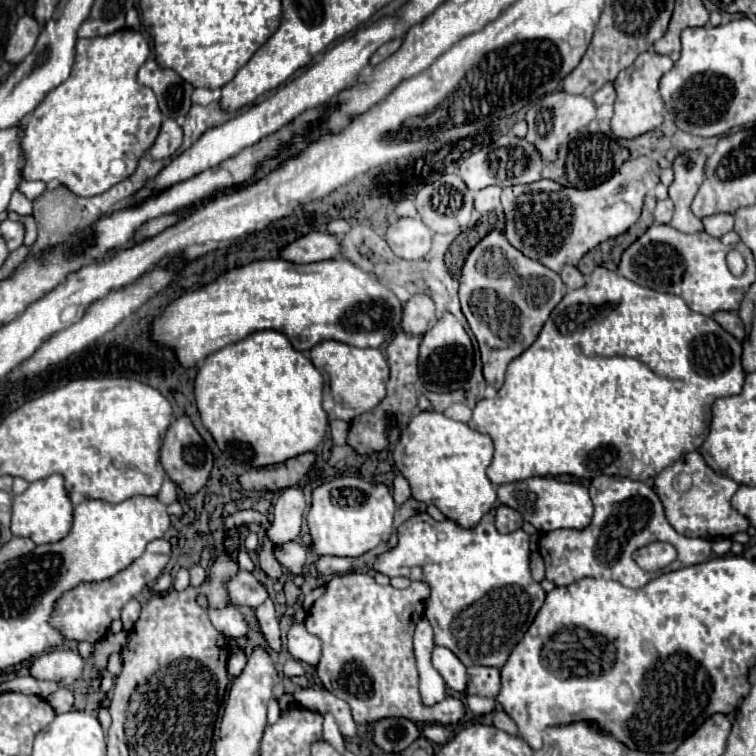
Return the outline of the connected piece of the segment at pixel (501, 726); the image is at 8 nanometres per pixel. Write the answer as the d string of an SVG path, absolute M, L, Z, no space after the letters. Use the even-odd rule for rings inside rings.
M498 710L498 712L494 714L494 726L496 726L498 730L506 732L506 734L512 734L512 736L516 736L516 734L518 734L514 720L512 720L506 712L502 712L502 710Z

